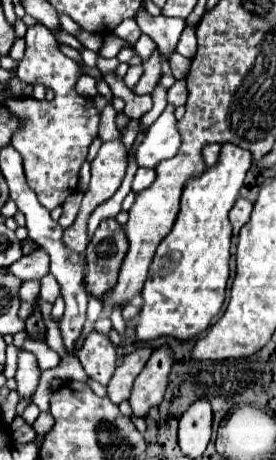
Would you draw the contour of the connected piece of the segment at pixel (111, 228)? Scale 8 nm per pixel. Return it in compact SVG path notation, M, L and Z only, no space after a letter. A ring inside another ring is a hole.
M104 219L84 251L88 293L100 297L116 285L126 251L128 241L124 227L116 219Z

